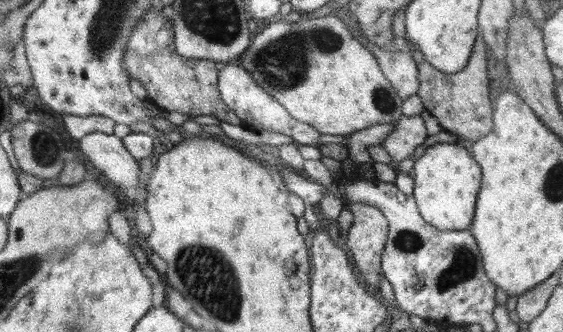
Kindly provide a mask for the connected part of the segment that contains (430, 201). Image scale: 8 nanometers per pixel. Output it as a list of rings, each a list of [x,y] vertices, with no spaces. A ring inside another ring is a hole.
[[[435,143],[416,159],[411,170],[415,198],[422,218],[443,231],[467,230],[473,221],[482,171],[471,152],[461,144]]]

